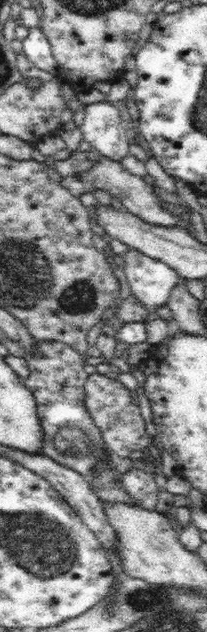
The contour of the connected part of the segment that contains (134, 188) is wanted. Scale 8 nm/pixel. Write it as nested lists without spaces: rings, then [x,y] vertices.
[[[100,156],[93,167],[85,169],[71,176],[64,176],[61,184],[65,186],[75,197],[80,197],[84,193],[95,193],[97,190],[105,191],[111,197],[116,197],[123,207],[125,213],[131,213],[143,221],[153,225],[165,227],[189,228],[187,218],[178,219],[174,217],[163,205],[161,200],[153,192],[152,185],[143,180],[142,177],[133,175],[128,169],[122,166],[120,161],[110,160],[108,157]]]

